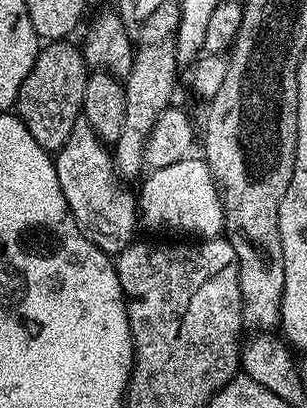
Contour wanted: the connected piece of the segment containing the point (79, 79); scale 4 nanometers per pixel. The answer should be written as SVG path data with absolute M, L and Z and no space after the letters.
M50 40L39 49L34 66L18 90L16 113L38 144L57 152L68 140L72 128L82 118L84 91L88 88L91 71L81 49L70 40Z

